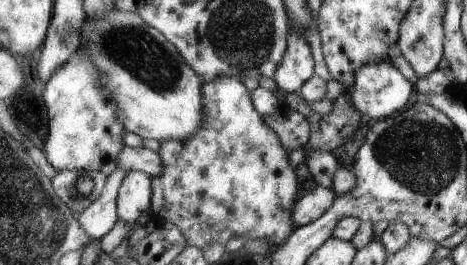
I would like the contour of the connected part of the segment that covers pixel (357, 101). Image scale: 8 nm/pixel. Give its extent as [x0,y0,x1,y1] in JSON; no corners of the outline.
[347,58,414,120]

